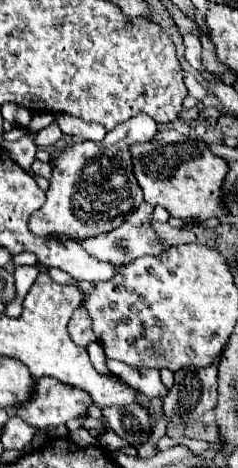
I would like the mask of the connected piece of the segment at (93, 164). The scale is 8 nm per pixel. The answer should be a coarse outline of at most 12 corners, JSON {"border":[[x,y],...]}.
{"border":[[138,113],[56,155],[32,233],[84,241],[124,223],[142,189]]}

